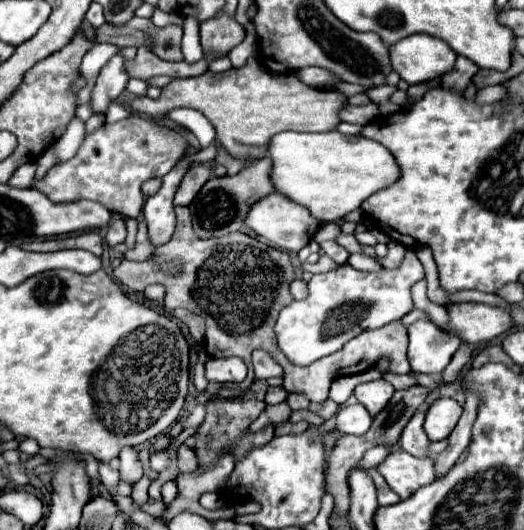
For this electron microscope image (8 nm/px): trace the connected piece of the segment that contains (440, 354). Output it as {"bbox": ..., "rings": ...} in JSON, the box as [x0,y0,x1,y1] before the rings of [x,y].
{"bbox":[409,320,461,374],"rings":[[[419,320],[409,328],[409,362],[413,372],[441,374],[461,346],[457,336],[445,334],[429,320]]]}

